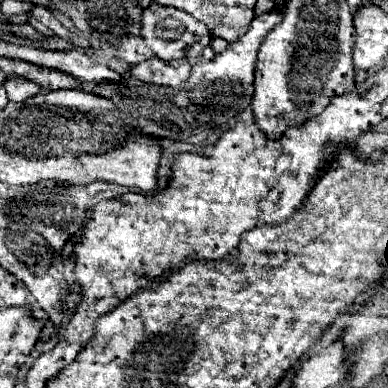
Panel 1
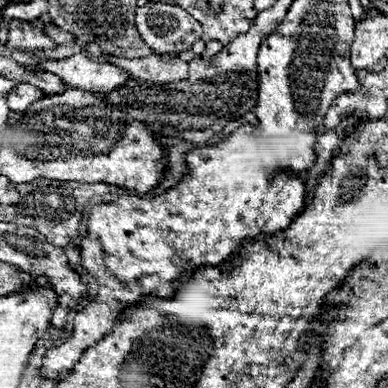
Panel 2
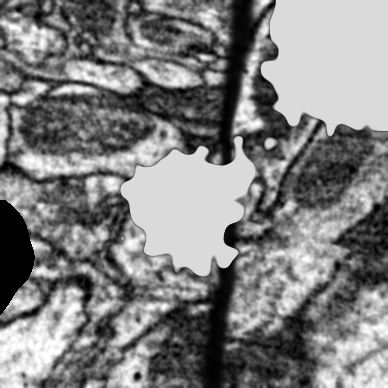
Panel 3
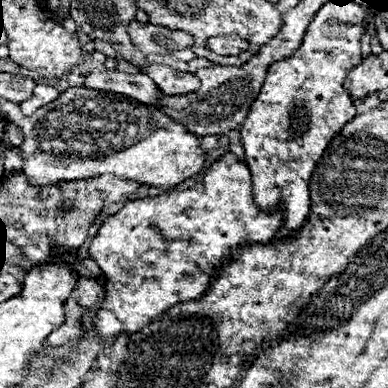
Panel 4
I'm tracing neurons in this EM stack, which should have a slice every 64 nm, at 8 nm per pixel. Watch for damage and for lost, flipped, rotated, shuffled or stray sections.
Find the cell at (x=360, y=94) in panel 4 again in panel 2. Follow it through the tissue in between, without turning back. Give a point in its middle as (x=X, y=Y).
(x=378, y=34)

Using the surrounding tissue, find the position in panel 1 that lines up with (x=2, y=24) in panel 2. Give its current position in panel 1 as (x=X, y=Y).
(x=0, y=20)

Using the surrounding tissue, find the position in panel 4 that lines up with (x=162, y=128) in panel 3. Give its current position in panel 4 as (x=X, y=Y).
(x=161, y=128)

